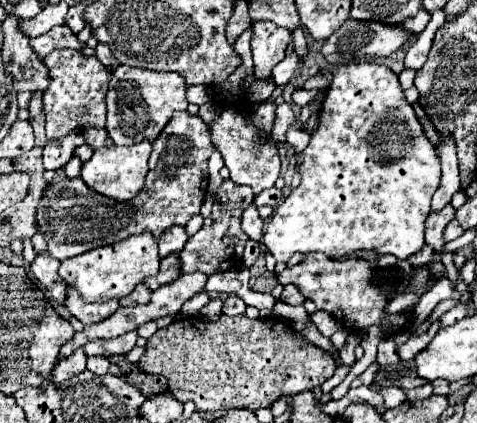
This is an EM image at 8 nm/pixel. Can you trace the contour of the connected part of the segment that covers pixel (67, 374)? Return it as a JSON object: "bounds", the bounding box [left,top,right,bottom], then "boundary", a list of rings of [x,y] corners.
{"bounds":[53,348,87,386],"boundary":[[[79,348],[79,350],[75,350],[71,356],[59,360],[59,362],[55,364],[55,368],[53,368],[53,382],[55,382],[55,386],[63,384],[63,382],[65,382],[67,378],[71,378],[73,374],[83,372],[83,370],[85,370],[85,364],[87,364],[87,356],[85,356],[83,348]]]}

